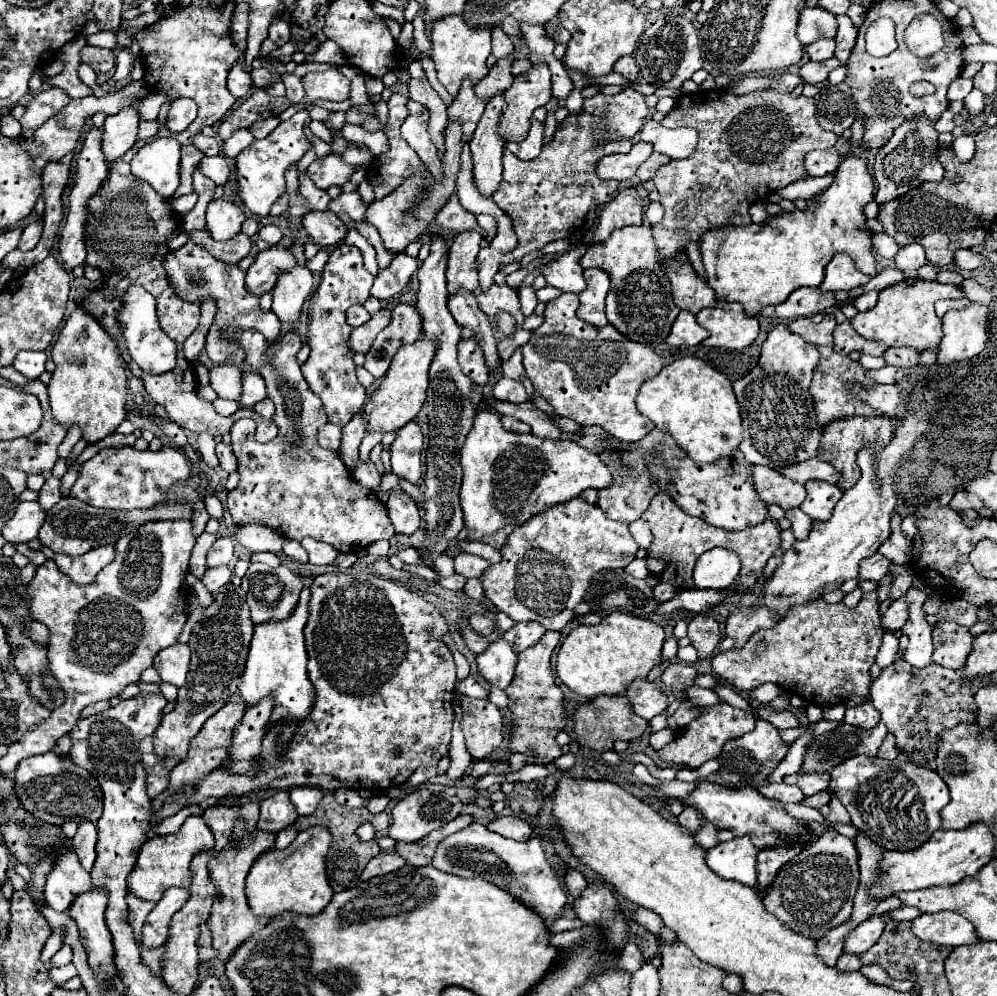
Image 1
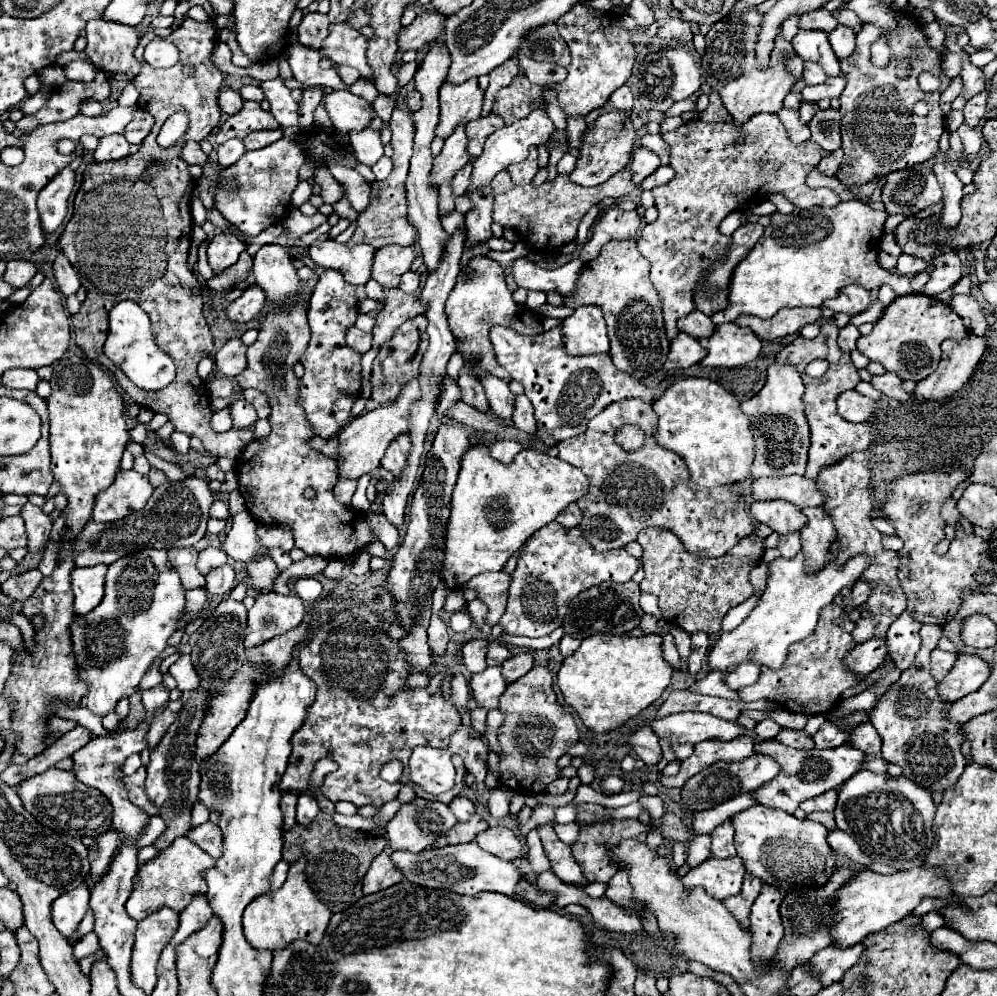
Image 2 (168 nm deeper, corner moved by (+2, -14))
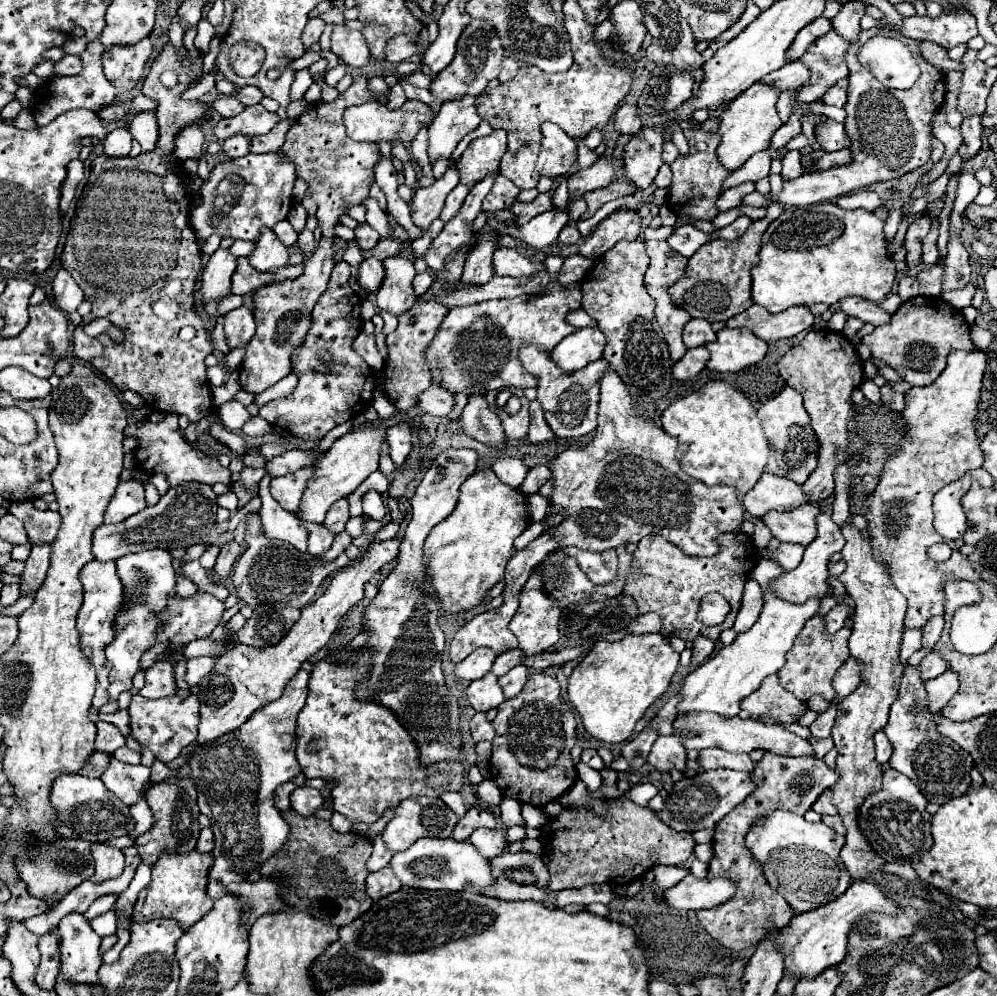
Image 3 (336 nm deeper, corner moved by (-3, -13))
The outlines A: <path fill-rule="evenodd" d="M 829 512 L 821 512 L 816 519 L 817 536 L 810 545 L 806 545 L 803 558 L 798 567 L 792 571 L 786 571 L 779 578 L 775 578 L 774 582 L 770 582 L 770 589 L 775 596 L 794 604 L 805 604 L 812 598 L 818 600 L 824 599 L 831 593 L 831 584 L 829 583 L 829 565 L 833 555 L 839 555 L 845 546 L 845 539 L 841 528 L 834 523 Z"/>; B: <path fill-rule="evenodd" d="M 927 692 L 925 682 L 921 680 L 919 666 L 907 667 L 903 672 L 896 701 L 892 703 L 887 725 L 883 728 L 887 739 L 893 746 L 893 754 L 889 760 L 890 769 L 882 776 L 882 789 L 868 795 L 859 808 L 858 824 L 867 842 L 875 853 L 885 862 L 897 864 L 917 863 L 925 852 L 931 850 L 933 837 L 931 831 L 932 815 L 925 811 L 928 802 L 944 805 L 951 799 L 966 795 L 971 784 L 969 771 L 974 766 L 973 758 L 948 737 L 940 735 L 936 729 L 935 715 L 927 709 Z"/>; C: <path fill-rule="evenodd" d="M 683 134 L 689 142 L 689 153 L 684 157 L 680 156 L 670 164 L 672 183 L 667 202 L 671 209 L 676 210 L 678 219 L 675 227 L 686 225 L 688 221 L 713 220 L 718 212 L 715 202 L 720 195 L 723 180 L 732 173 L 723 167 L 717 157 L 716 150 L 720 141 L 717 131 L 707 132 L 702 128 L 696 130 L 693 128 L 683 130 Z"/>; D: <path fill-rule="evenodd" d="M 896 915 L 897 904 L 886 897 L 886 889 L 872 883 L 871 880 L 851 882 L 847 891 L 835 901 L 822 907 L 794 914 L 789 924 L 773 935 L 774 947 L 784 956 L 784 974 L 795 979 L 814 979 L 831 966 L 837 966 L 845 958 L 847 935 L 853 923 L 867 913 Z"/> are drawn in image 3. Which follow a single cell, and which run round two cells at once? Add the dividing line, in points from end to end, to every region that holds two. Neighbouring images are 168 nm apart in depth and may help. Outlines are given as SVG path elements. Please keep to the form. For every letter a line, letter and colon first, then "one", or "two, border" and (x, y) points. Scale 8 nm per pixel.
A: one
B: two, border (891, 768), (902, 772), (928, 801)
C: one
D: one

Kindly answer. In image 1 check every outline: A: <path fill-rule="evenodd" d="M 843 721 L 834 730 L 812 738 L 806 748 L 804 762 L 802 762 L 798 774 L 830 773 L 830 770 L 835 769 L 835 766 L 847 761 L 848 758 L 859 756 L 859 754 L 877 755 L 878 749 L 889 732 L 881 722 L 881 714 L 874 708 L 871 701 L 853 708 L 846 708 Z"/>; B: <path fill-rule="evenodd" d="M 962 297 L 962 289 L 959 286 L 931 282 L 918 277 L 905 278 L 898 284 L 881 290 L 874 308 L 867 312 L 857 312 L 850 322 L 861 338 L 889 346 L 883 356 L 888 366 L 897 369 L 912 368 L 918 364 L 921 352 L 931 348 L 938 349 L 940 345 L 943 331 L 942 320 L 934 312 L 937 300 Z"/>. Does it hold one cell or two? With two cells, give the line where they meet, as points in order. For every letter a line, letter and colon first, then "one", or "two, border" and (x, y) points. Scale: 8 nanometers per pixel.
A: two, border (880, 720), (870, 729), (863, 729), (846, 721), (844, 722)
B: two, border (889, 347), (905, 345), (919, 353)

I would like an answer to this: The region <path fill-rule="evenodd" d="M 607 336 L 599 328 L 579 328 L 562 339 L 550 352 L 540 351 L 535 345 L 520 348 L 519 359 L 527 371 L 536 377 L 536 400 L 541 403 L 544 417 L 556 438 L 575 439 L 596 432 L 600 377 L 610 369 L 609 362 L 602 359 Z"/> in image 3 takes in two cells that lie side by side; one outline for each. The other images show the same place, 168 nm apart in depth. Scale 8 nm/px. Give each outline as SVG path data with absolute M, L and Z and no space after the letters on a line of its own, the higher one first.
M579 328L550 351L550 359L554 360L558 370L569 375L601 359L605 344L607 336L599 328Z
M530 344L520 348L519 359L524 368L536 377L538 382L536 400L541 403L544 417L556 438L575 439L596 432L599 381L605 370L610 369L609 362L601 358L588 363L584 369L567 375L556 368L554 360L550 359L550 352L540 351L538 346Z

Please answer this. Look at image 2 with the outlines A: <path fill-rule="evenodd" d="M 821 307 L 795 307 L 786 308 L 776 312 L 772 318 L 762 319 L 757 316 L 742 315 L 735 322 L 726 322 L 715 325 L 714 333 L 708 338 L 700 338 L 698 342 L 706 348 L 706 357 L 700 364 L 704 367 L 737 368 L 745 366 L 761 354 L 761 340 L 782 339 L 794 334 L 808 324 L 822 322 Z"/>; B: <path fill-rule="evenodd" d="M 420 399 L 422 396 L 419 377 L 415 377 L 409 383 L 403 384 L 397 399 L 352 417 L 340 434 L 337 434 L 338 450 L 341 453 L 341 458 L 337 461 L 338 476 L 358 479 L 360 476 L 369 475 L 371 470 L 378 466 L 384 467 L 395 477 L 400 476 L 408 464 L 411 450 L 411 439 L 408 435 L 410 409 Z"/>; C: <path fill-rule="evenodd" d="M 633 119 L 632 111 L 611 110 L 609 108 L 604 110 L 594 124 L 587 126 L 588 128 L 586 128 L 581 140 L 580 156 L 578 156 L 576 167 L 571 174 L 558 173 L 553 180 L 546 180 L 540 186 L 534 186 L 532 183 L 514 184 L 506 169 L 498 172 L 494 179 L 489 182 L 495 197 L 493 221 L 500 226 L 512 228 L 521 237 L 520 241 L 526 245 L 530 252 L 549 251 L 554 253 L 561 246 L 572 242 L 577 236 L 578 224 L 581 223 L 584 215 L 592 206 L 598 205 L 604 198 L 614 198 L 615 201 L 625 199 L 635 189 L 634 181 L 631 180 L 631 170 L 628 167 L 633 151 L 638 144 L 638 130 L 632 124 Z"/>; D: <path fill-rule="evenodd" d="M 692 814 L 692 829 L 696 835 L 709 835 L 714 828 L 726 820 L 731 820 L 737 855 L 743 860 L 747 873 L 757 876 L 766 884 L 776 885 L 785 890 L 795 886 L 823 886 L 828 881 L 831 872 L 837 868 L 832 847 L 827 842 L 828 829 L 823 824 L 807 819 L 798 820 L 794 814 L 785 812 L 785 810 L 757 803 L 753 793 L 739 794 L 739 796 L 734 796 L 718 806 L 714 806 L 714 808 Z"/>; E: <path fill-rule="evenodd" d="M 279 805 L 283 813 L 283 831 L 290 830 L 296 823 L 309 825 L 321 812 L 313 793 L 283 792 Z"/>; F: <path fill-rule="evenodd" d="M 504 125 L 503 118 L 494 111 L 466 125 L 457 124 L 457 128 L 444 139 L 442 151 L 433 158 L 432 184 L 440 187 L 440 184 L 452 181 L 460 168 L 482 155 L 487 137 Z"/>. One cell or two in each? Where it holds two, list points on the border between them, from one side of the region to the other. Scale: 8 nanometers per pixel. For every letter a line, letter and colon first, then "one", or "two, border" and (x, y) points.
A: two, border (734, 322), (749, 327), (761, 339)
B: two, border (407, 434), (401, 433), (389, 445), (381, 458), (381, 465)
C: two, border (627, 166), (616, 171), (602, 183), (591, 186), (575, 183), (568, 176), (569, 174)
D: two, border (756, 803), (746, 809), (741, 809), (731, 819)
E: two, border (299, 793), (295, 806), (295, 820), (297, 822)
F: two, border (466, 125), (466, 151), (472, 159)

